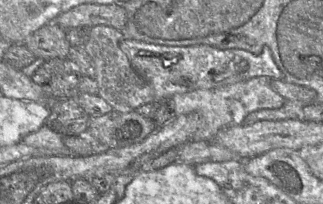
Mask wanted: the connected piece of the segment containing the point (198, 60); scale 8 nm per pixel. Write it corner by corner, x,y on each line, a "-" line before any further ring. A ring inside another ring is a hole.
125,39
120,47
132,67
151,85
158,102
167,101
177,93
220,88
258,76
283,79
283,73
267,46
259,55
243,49
220,49
208,44
166,46
134,39

